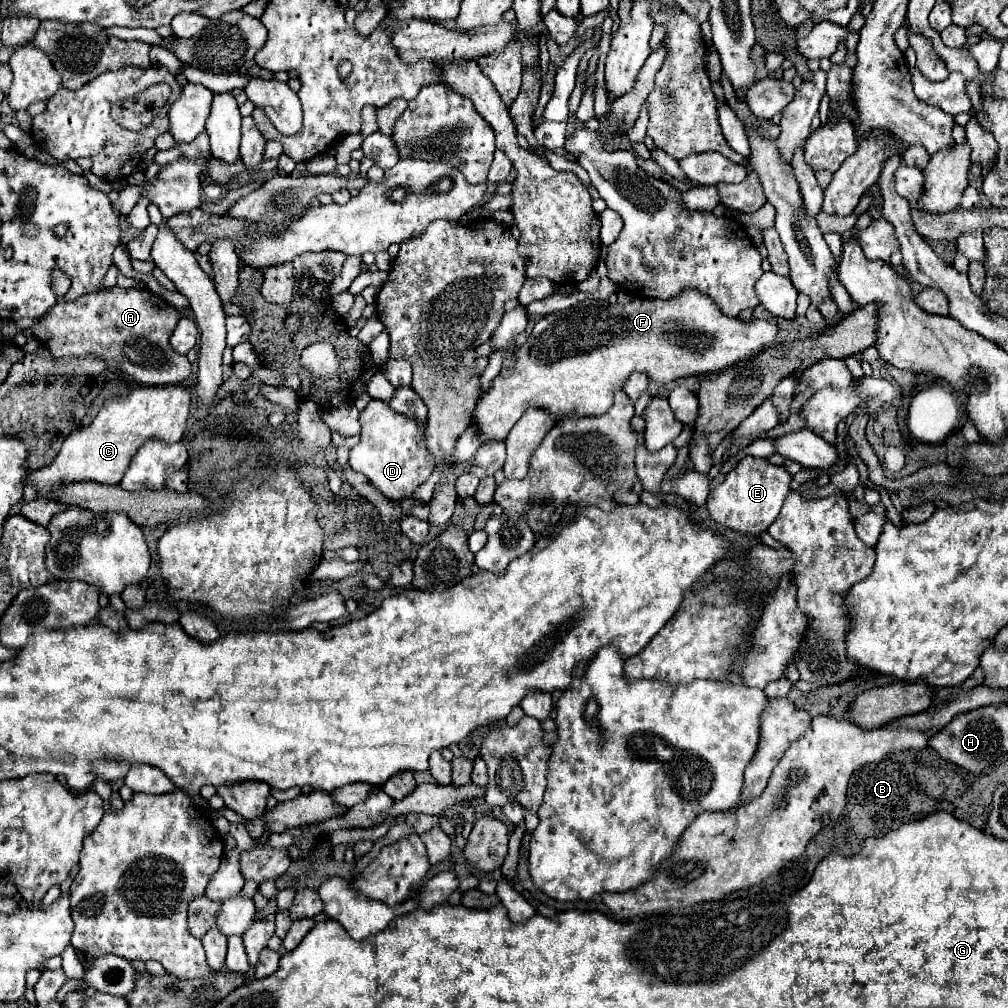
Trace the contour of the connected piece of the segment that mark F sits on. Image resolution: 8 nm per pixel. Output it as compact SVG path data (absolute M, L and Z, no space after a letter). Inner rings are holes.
M684 288L670 300L636 298L624 306L608 302L574 306L548 314L534 324L528 342L518 346L514 352L514 368L502 370L492 380L488 392L478 398L472 412L472 424L478 428L480 442L494 442L506 440L512 426L530 406L546 410L550 416L554 416L554 420L574 416L600 416L612 406L614 392L624 388L624 382L632 372L644 372L648 378L660 384L684 376L712 374L736 364L738 360L766 350L774 342L776 334L778 326L772 320L744 322L740 318L726 318L714 300L710 300L706 294L698 294L694 288Z

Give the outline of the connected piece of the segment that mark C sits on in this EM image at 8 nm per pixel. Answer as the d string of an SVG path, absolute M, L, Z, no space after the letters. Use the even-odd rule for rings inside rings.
M136 386L130 390L128 396L108 400L88 428L78 428L64 440L52 464L28 474L26 484L36 488L36 498L46 500L52 500L50 492L64 484L74 482L120 484L132 456L144 442L152 438L162 440L166 444L182 440L190 400L192 394L184 386Z

